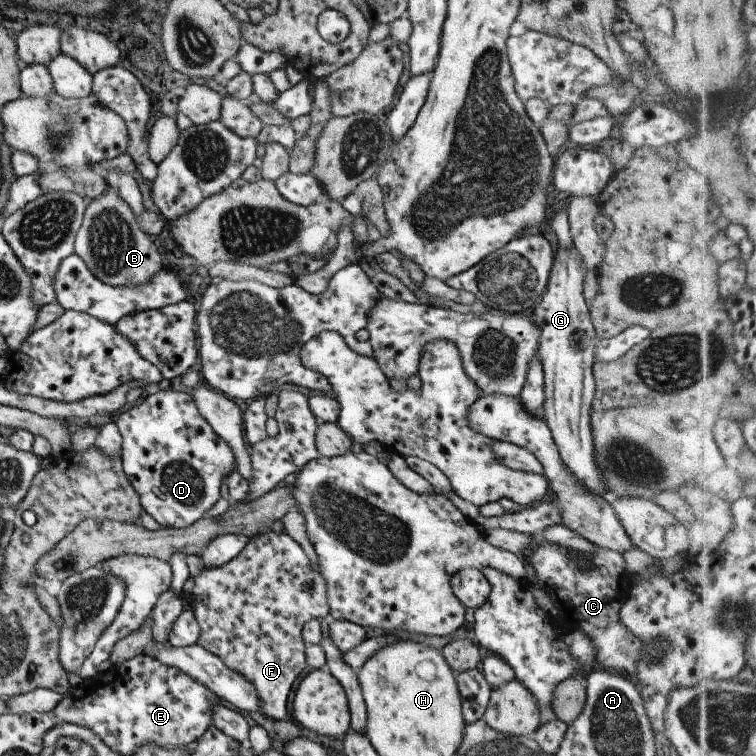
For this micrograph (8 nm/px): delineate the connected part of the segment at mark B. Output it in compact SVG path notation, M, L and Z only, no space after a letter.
M111 188L101 197L88 201L73 250L100 282L112 287L144 286L165 267L156 242L143 232L130 206Z

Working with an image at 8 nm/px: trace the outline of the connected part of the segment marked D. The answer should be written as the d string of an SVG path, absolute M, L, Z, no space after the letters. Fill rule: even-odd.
M160 390L144 398L139 406L122 413L115 422L122 436L120 462L128 481L140 498L141 508L158 522L159 526L174 529L187 528L203 519L204 514L218 503L224 494L222 482L236 467L232 448L221 440L210 424L202 418L192 395L186 392Z

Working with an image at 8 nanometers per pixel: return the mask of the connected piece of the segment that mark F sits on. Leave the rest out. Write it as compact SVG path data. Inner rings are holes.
M268 533L250 538L238 556L222 567L206 570L194 579L192 611L200 624L201 637L197 644L220 658L228 668L246 676L252 682L260 698L260 708L274 721L290 719L288 695L294 681L308 667L305 658L305 643L302 632L306 622L313 619L330 618L330 606L326 591L326 580L311 564L311 560L287 533Z

